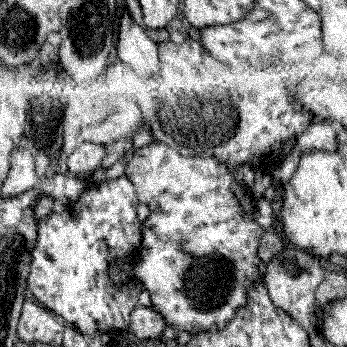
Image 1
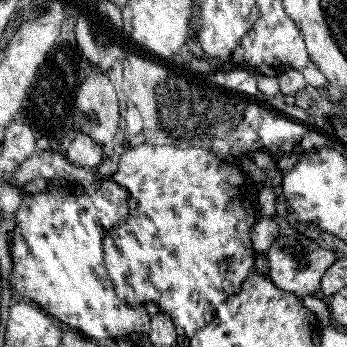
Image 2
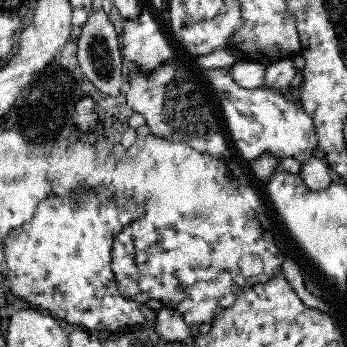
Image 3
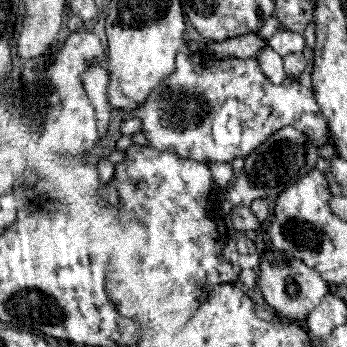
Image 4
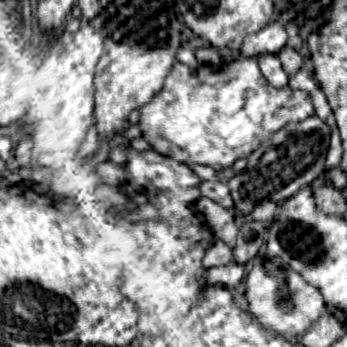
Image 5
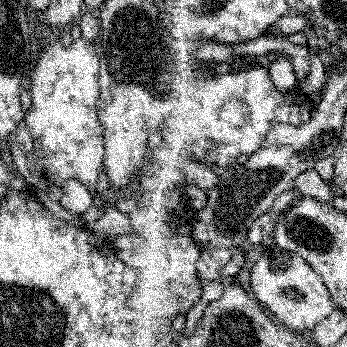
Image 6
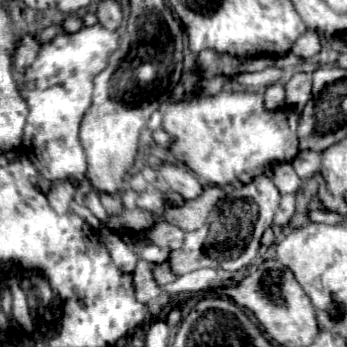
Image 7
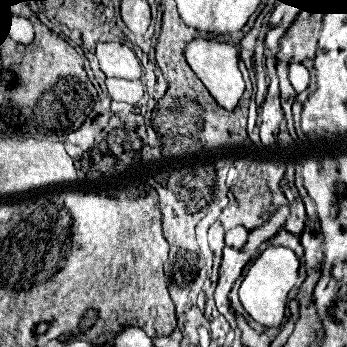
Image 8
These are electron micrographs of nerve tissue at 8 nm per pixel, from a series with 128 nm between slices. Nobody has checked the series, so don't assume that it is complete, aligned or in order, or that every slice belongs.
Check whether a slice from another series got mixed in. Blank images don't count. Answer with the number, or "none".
8

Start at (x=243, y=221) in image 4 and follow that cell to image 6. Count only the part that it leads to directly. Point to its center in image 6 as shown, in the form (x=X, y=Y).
(x=196, y=174)

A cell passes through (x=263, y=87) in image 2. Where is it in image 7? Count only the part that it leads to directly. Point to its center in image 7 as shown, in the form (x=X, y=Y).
(x=275, y=97)

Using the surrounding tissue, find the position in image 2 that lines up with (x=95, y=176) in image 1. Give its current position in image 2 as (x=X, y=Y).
(x=94, y=168)

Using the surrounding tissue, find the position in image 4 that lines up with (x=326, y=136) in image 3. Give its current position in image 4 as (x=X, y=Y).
(x=341, y=124)

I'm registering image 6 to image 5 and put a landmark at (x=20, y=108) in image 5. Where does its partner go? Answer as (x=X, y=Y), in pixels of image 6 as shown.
(x=10, y=106)

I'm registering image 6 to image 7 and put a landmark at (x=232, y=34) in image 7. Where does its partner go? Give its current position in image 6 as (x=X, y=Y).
(x=231, y=29)

